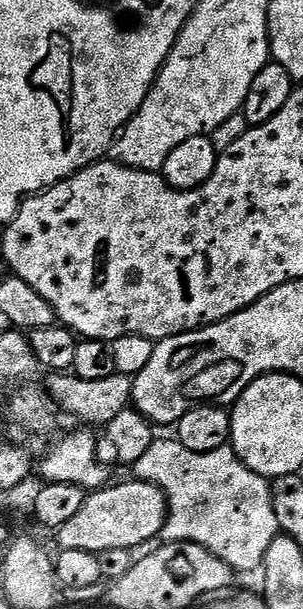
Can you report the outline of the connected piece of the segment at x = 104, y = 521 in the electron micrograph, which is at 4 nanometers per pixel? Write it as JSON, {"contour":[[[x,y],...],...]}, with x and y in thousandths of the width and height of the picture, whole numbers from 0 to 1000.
{"contour":[[[373,791],[307,805],[281,818],[271,836],[257,836],[257,844],[231,849],[218,862],[178,874],[188,900],[198,905],[271,901],[304,911],[327,911],[350,901],[459,901],[512,878],[525,880],[561,851],[561,828],[545,819],[541,808],[508,793],[419,791]]]}

